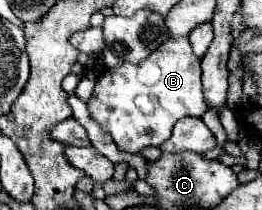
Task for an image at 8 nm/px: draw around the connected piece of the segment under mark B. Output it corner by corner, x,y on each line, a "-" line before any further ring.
173,38
163,42
155,52
151,52
143,62
131,64
125,62
121,66
109,68
99,76
93,96
89,98
87,106
91,116
113,136
119,150
137,154
145,146
161,146
169,136
179,118
185,116
203,116
207,106
201,92
201,66
199,58
191,52
189,38

